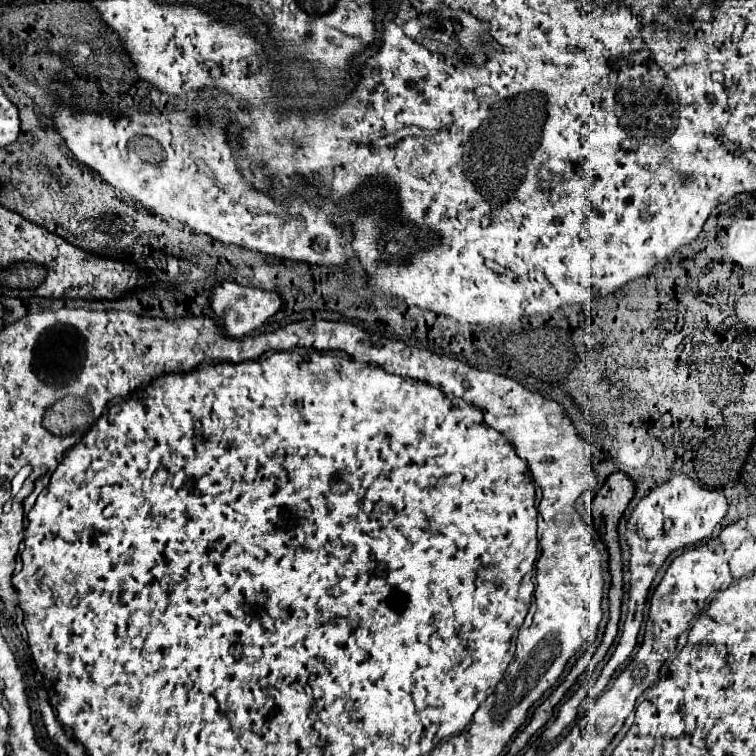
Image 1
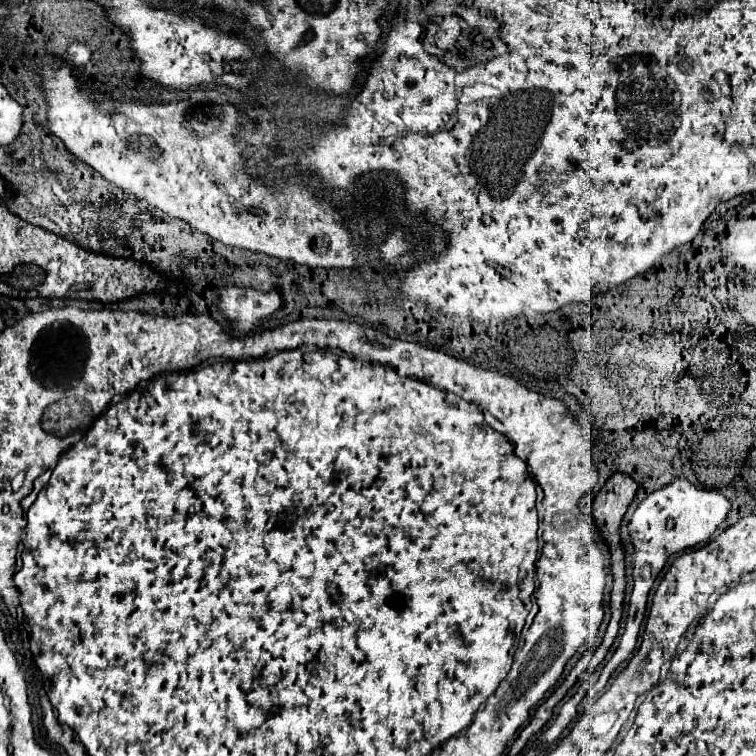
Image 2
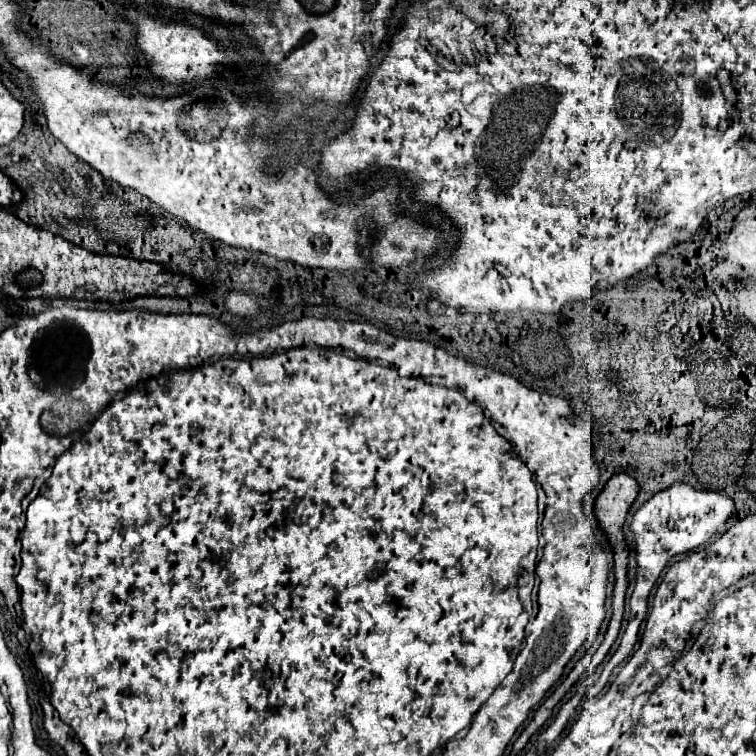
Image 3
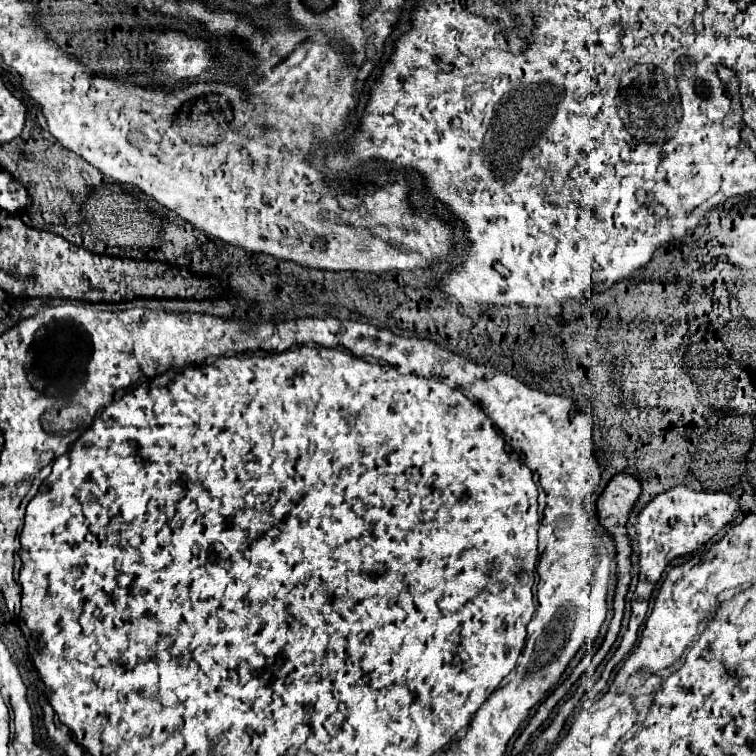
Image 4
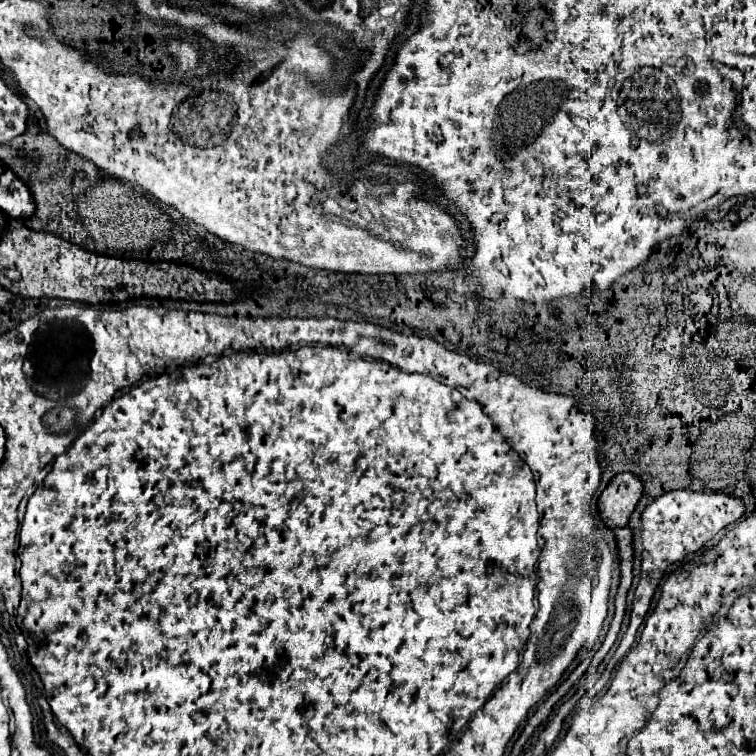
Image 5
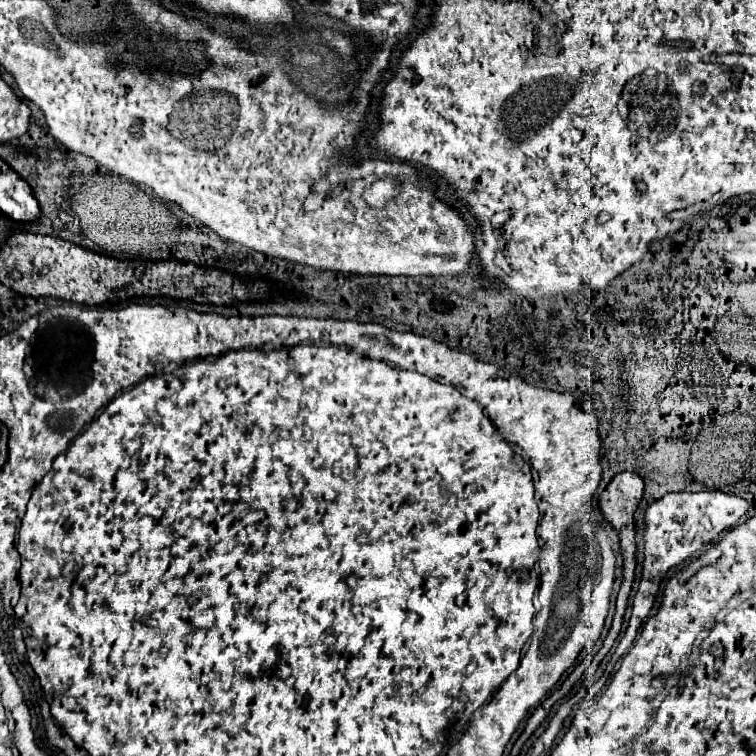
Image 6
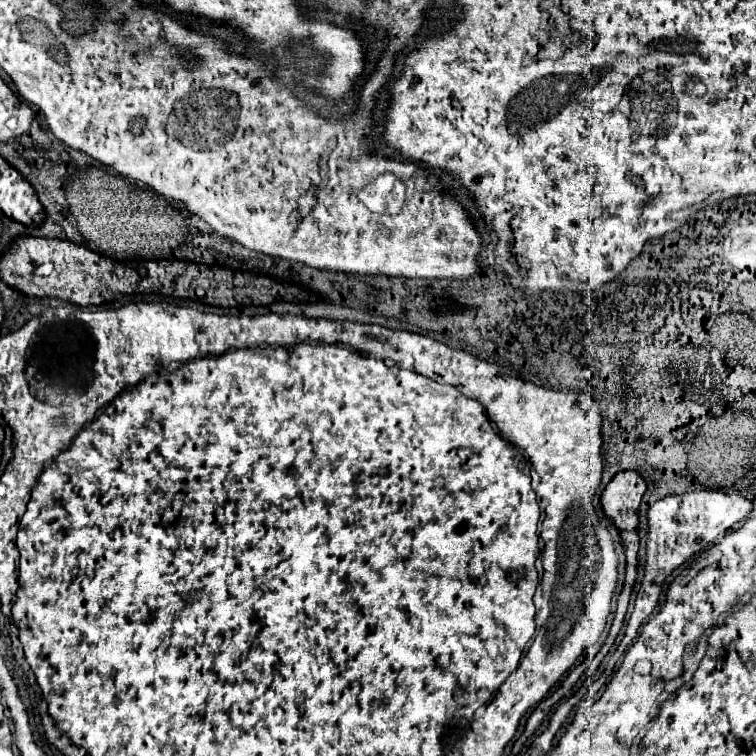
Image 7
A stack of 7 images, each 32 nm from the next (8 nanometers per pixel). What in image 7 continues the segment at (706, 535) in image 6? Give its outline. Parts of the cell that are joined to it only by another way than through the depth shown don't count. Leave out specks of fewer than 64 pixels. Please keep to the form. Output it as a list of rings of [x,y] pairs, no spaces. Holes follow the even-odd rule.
[[[702,490],[702,492],[674,494],[674,496],[666,496],[666,498],[662,498],[662,500],[658,500],[656,504],[650,506],[650,510],[648,510],[648,524],[650,524],[650,528],[648,528],[648,544],[646,544],[646,556],[648,558],[646,558],[644,580],[642,580],[640,592],[636,596],[634,612],[630,616],[624,637],[616,648],[617,654],[610,660],[601,677],[591,684],[588,692],[587,688],[582,686],[574,696],[570,696],[568,700],[564,700],[556,708],[556,712],[552,714],[547,729],[540,736],[537,736],[535,740],[540,741],[540,746],[544,753],[552,749],[553,738],[569,717],[572,708],[583,699],[583,696],[587,696],[587,693],[590,698],[593,698],[606,685],[613,673],[618,658],[638,636],[638,628],[642,626],[642,622],[646,622],[648,616],[654,612],[654,608],[658,606],[658,600],[660,600],[660,594],[662,594],[662,584],[678,568],[678,562],[686,562],[690,556],[694,556],[702,548],[706,548],[710,542],[714,542],[720,534],[724,534],[726,530],[730,530],[738,522],[742,522],[750,512],[752,512],[752,502],[750,500],[746,500],[740,494],[724,494],[720,490]]]

